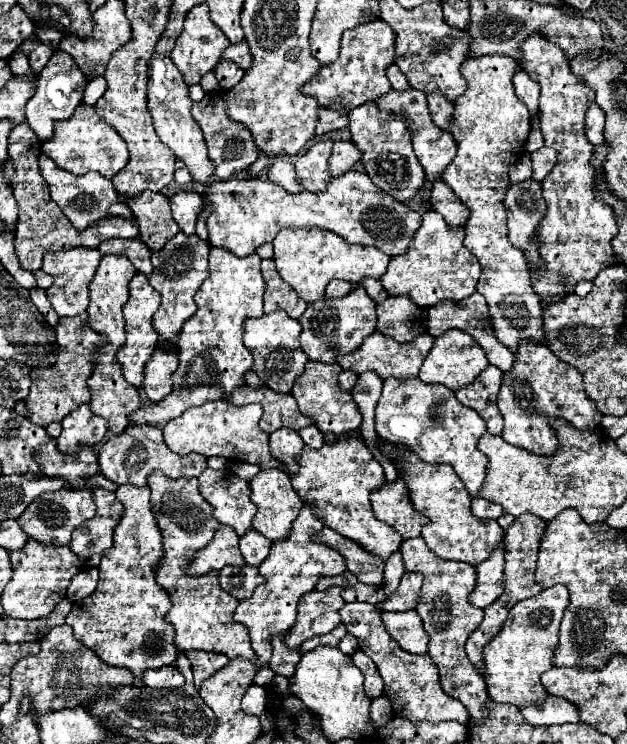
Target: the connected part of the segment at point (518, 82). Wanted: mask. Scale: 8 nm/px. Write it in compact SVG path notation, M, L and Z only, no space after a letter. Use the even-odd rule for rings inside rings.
M519 70L513 76L513 86L515 86L515 94L517 98L529 108L531 116L535 116L537 108L539 108L539 84L535 80L529 78L527 72Z

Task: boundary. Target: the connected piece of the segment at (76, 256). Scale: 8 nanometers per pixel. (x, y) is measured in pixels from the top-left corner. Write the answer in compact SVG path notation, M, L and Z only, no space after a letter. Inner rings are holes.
M71 248L71 250L63 250L63 252L47 252L43 256L41 270L55 278L53 284L47 288L47 298L59 316L77 316L87 310L87 306L89 306L87 286L99 266L99 260L101 260L101 254L91 248Z

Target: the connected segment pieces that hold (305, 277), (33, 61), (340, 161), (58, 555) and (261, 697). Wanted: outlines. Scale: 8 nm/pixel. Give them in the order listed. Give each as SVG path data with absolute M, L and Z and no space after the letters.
M283 228L275 240L275 264L279 276L305 300L315 302L325 296L325 286L333 278L347 280L351 284L357 284L361 278L371 276L379 278L389 264L389 256L383 254L377 248L361 246L361 244L349 244L343 238L339 238L333 232L319 230L319 228Z
M39 44L39 46L29 54L29 66L31 66L31 70L33 70L35 74L39 74L39 72L45 68L45 64L49 62L51 56L53 56L53 48L49 48L49 46L45 46L45 44Z
M335 142L329 158L329 172L333 178L349 172L359 162L359 152L353 142Z
M29 538L21 550L9 552L9 558L13 566L13 578L5 586L1 596L5 616L9 618L37 620L49 616L53 608L59 604L59 600L67 596L67 584L71 582L71 578L81 570L79 558L71 552L69 546L41 544L33 538Z
M251 684L247 694L243 696L241 700L241 710L245 714L251 714L251 716L261 716L265 712L265 692L263 692L265 686L257 686L257 684Z

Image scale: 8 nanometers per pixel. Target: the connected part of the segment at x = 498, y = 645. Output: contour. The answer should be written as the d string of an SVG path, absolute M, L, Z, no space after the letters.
M565 586L545 588L539 596L521 600L515 604L503 632L491 640L485 650L485 684L489 696L495 702L509 702L509 704L539 704L539 700L547 698L543 692L543 684L539 676L551 668L551 656L557 644L559 624L563 618L565 608L569 606L569 592Z

